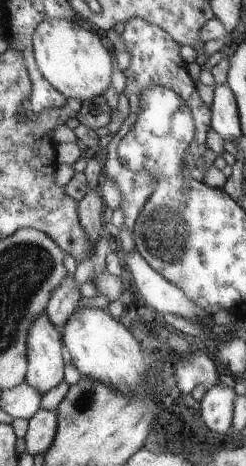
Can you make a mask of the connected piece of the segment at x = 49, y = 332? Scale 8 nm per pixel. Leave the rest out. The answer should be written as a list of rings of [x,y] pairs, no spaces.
[[[47,313],[37,316],[37,320],[29,328],[27,383],[39,394],[51,392],[57,384],[61,384],[61,381],[64,380],[63,346],[63,334],[49,322]]]

